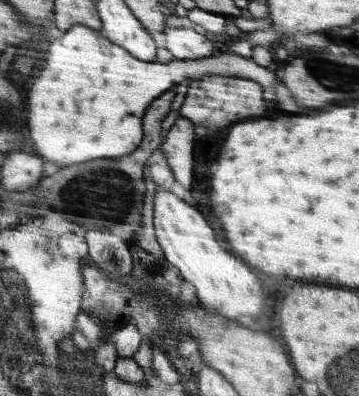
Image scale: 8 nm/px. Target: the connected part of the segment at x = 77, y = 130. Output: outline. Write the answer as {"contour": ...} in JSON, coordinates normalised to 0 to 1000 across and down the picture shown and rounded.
{"contour":[[[209,63],[164,86],[153,86],[148,98],[128,116],[128,136],[120,144],[117,162],[109,167],[106,184],[86,202],[86,210],[70,225],[70,255],[81,273],[81,323],[86,354],[92,354],[92,374],[114,396],[128,399],[136,409],[153,409],[181,427],[203,417],[237,414],[242,407],[265,407],[273,399],[331,399],[354,396],[373,384],[393,364],[401,346],[398,316],[404,311],[407,278],[418,273],[418,263],[437,247],[448,245],[462,227],[487,222],[507,202],[540,199],[543,194],[571,194],[593,189],[621,189],[666,197],[699,197],[710,207],[733,207],[733,217],[766,217],[772,197],[766,187],[752,182],[744,169],[721,167],[696,146],[685,146],[657,134],[621,134],[613,141],[565,144],[543,152],[499,152],[482,146],[465,162],[437,162],[437,157],[404,157],[396,149],[376,146],[373,139],[354,131],[351,119],[331,116],[329,109],[309,106],[298,93],[279,88],[276,78],[237,63]]]}

